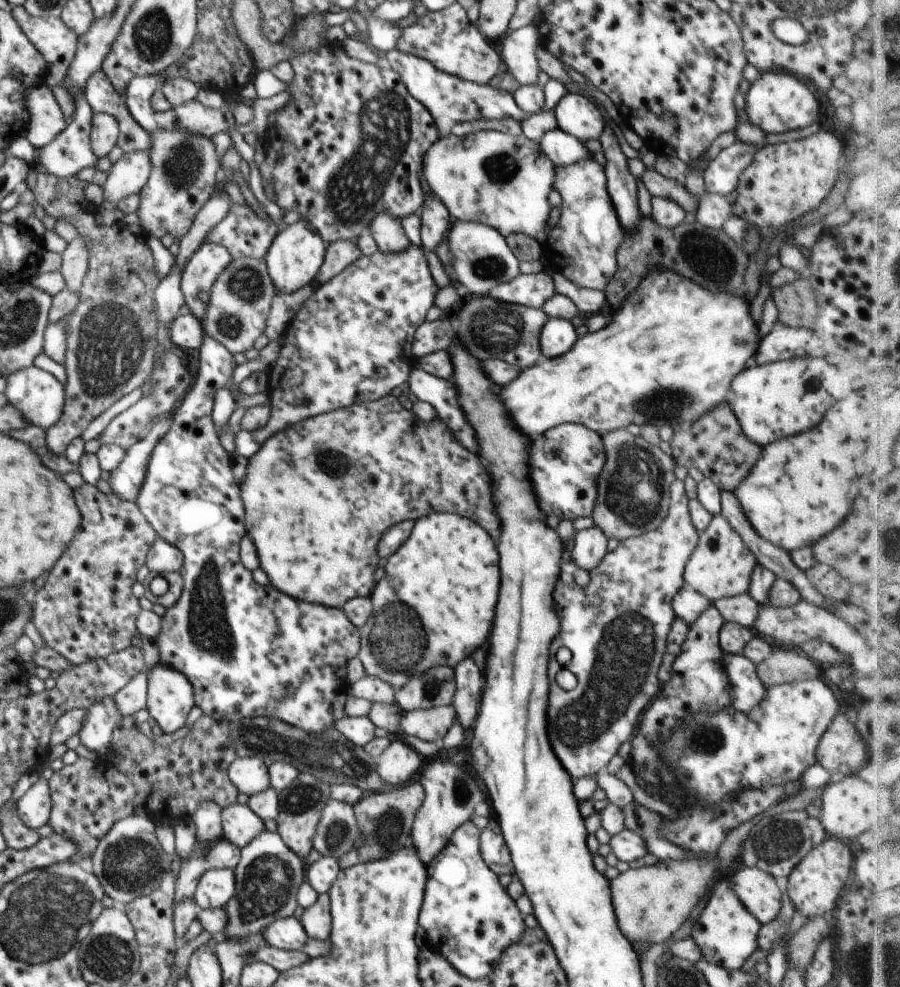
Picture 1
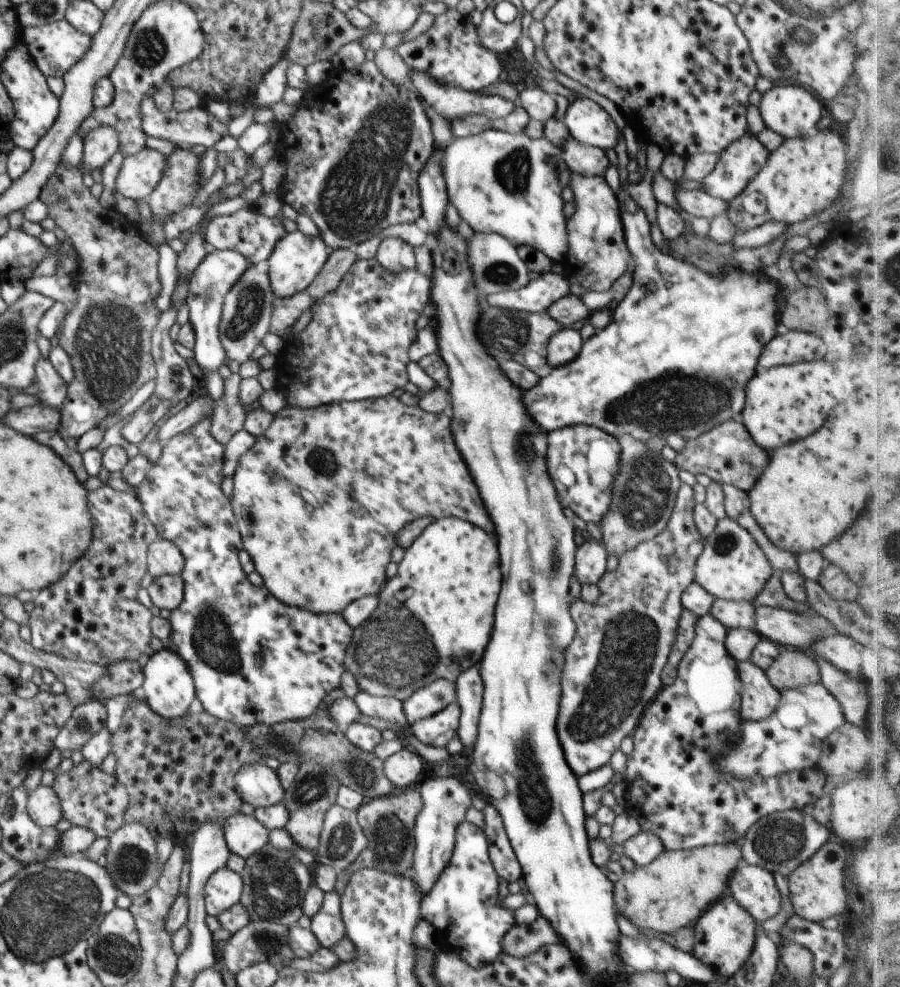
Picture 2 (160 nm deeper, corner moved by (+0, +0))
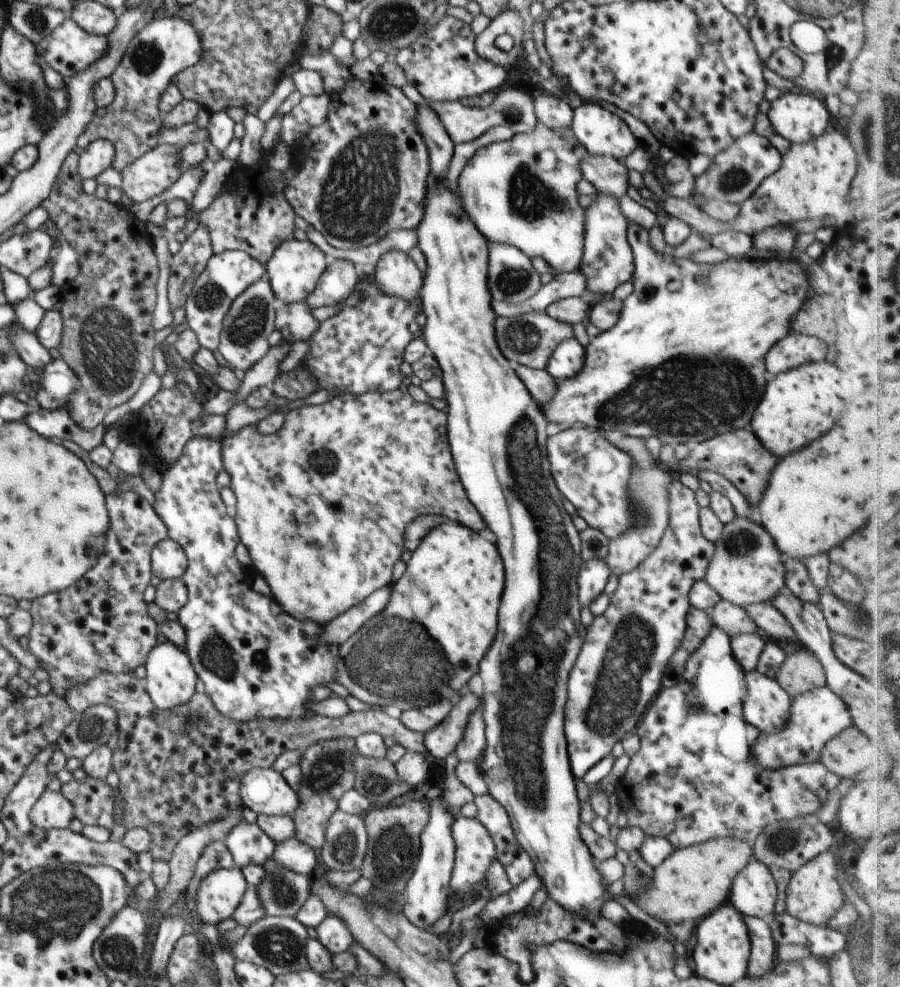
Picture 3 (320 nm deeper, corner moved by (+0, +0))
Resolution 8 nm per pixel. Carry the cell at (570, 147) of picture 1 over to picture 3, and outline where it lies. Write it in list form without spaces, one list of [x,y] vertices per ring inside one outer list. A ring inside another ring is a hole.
[[[587,154],[581,162],[583,178],[591,182],[598,194],[620,200],[627,194],[628,169],[624,161],[611,156]]]

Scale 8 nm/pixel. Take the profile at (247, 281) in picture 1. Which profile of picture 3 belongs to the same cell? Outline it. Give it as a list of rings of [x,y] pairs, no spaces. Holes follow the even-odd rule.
[[[262,278],[251,284],[239,297],[234,299],[223,318],[223,327],[217,350],[226,360],[229,368],[238,368],[246,372],[255,365],[271,347],[268,336],[275,329],[275,310],[272,305],[275,294],[268,279]]]

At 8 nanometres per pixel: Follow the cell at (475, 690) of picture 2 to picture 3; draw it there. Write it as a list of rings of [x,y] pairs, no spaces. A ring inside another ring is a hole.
[[[480,704],[468,719],[464,738],[457,744],[457,749],[454,752],[455,758],[458,762],[478,763],[486,745],[483,707]]]

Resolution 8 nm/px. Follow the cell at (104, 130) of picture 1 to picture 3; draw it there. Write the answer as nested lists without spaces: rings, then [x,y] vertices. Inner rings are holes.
[[[108,139],[92,141],[79,157],[78,172],[82,180],[96,179],[106,168],[110,168],[115,154],[115,145]]]

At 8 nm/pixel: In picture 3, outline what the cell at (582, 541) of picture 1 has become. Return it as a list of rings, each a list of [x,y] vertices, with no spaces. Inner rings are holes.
[[[604,559],[584,562],[577,576],[578,600],[583,607],[590,606],[594,599],[604,593],[611,570]]]

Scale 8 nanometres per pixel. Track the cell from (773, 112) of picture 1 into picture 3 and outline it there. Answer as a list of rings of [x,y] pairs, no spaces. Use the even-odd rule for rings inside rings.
[[[792,90],[771,101],[767,116],[775,132],[791,144],[807,143],[836,124],[818,98]]]

